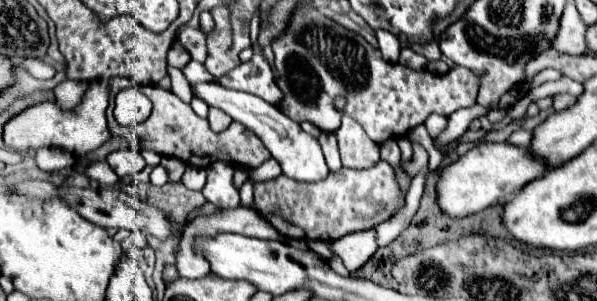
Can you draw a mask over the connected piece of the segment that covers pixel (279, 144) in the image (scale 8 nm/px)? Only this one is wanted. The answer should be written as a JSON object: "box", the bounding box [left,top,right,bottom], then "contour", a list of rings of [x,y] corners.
{"box":[190,82,330,182],"contour":[[[216,82],[190,84],[190,90],[192,90],[194,98],[200,98],[202,102],[206,102],[212,108],[224,110],[228,116],[232,116],[232,120],[236,120],[236,122],[244,124],[248,130],[252,130],[264,142],[264,146],[272,154],[272,158],[280,164],[284,176],[298,180],[298,182],[318,182],[318,180],[324,180],[328,176],[330,170],[326,166],[326,160],[324,160],[324,154],[322,154],[318,140],[314,136],[306,134],[298,122],[290,120],[278,108],[266,104],[264,100],[258,100],[258,96],[228,90]]]}

